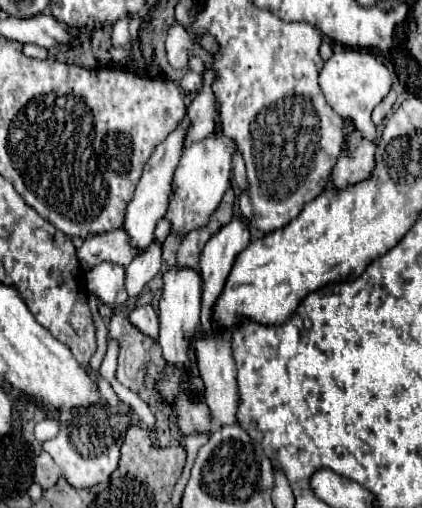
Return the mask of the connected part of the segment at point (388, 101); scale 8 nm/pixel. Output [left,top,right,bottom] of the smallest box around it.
[373,91,397,125]

